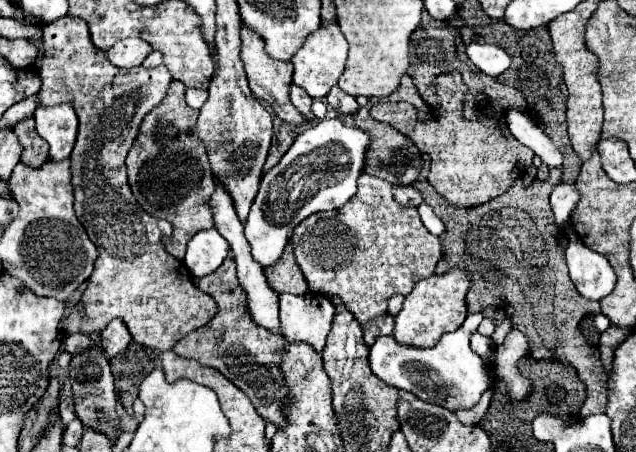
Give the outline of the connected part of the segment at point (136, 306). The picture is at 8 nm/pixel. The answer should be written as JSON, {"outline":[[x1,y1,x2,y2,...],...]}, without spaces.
{"outline":[[71,16,59,18,51,24,43,24,43,46,45,56,39,60,37,70,43,80,43,88,39,90,41,106,55,106,59,102,71,102,79,116,79,134,77,144,71,152,71,170,73,170,73,186,75,186,75,214,79,222,85,226,89,240,97,246,99,258,95,262,95,270,87,280,87,288,81,296,83,308,71,310,71,314,63,322,63,330,67,334,83,332,83,334,99,334,113,318,121,318,133,340,157,348,171,350,177,340,187,336,189,332,201,328,217,314,215,300,195,286,193,276,187,272,187,266,167,254,163,238,171,236,173,228,167,220,155,218,147,214,139,202,133,198,131,188,127,184,127,168,125,158,139,134,139,126,147,112,151,112,167,94,171,74,161,64,159,68,131,68,123,70,113,66,103,52,97,52,91,44,91,36,87,32,87,24,83,20,75,20]]}

